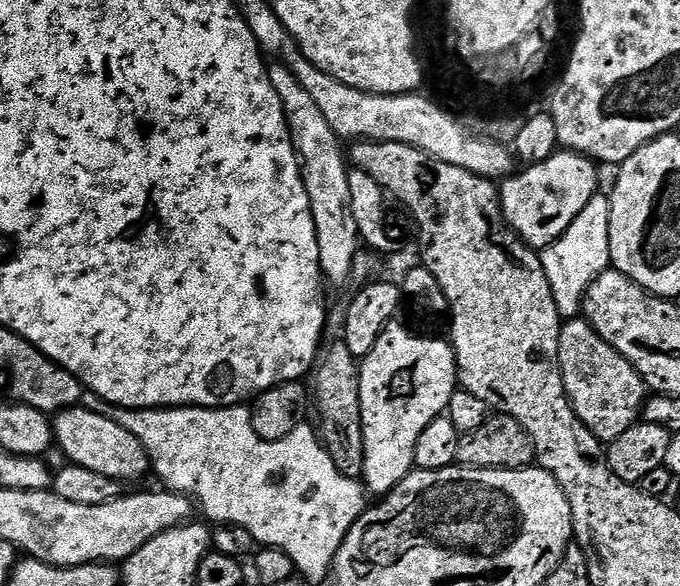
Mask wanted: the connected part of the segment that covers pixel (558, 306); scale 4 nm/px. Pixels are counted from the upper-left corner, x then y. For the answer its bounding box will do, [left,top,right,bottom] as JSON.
[539,195,609,318]

